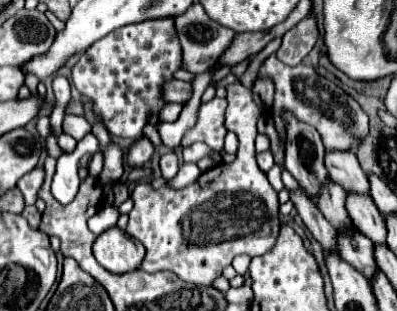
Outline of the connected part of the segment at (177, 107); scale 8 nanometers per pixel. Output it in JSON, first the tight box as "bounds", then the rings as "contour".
{"bounds":[159,103,183,123],"contour":[[[169,103],[169,105],[165,105],[165,107],[159,111],[159,119],[161,119],[161,121],[167,121],[167,123],[173,123],[173,121],[177,121],[181,109],[183,109],[181,103]]]}

